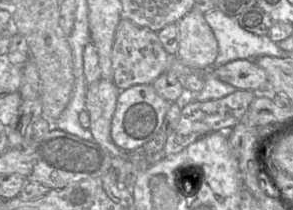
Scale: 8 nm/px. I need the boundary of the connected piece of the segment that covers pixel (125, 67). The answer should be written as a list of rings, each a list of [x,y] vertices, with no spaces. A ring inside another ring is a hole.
[[[122,18],[116,28],[111,52],[113,82],[122,91],[134,85],[151,85],[168,71],[171,56],[163,48],[156,32]]]

